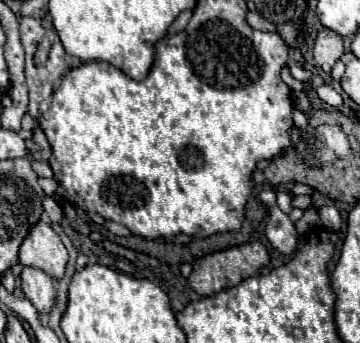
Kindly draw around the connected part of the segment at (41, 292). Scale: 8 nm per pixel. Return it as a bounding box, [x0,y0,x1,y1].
[22,267,56,315]

